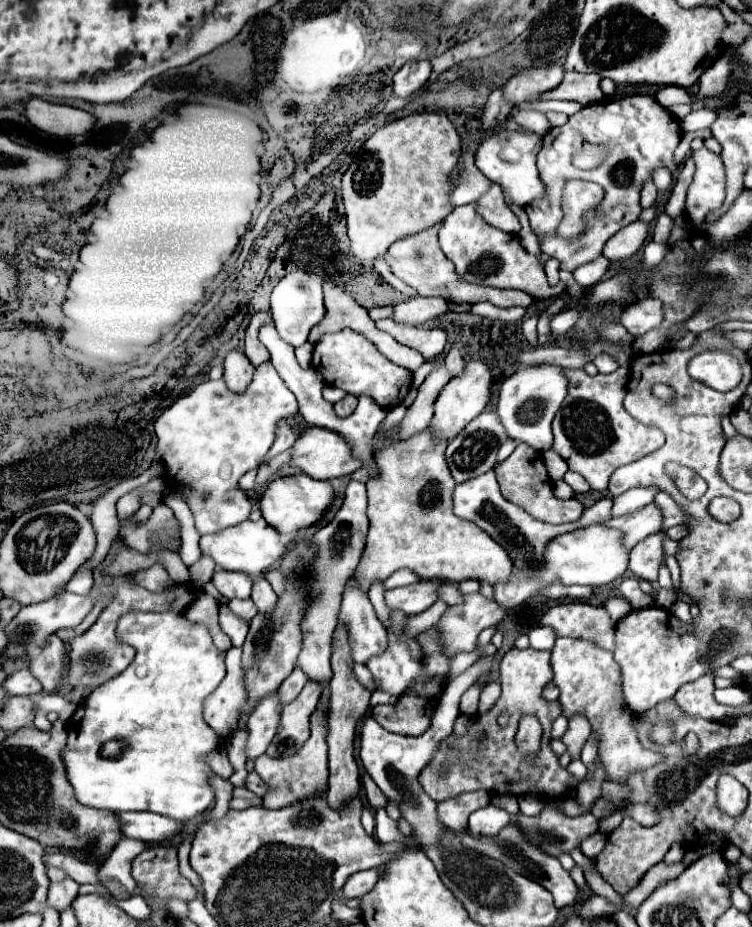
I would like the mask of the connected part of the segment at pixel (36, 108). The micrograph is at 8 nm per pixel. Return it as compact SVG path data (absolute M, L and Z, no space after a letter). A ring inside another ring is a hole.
M31 98L25 106L25 114L33 126L53 136L87 134L97 124L97 118L85 110L67 104L51 104L41 98Z

